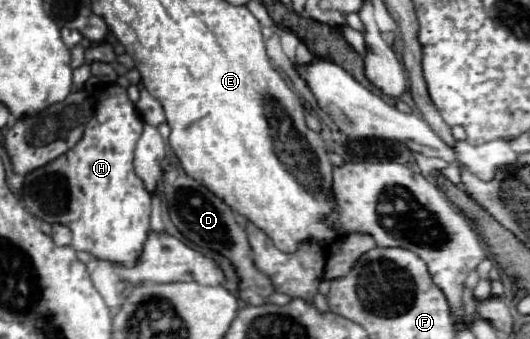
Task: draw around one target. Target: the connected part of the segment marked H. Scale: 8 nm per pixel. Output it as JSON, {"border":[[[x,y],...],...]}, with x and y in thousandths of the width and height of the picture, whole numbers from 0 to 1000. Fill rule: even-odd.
{"border":[[[206,254],[183,301],[160,395],[138,442],[47,519],[40,590],[47,614],[92,655],[123,661],[138,684],[134,726],[172,743],[187,767],[251,785],[281,696],[285,578],[251,501],[251,442],[266,401],[270,354],[240,289],[236,260]]]}

